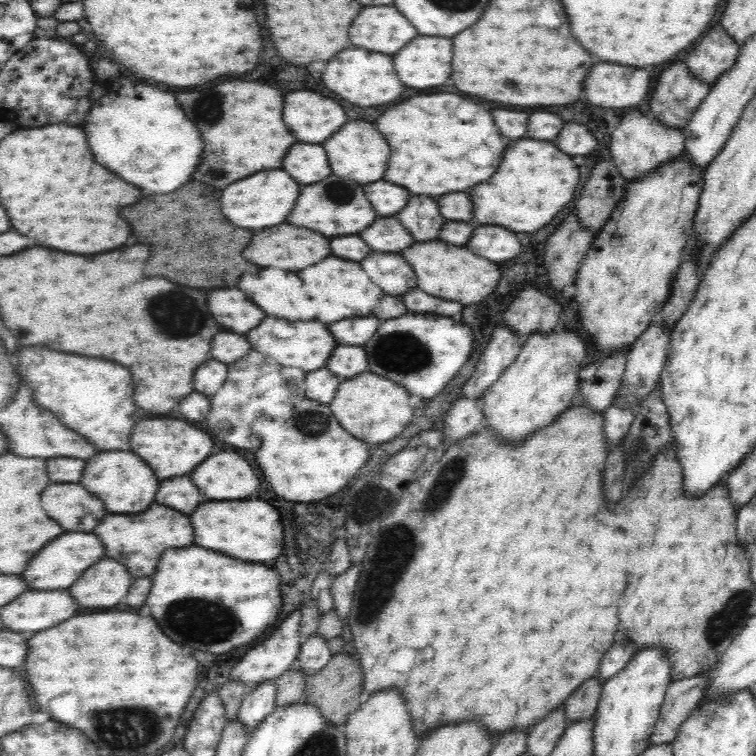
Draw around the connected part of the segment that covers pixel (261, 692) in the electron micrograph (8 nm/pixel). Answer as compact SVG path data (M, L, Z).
M276 679L259 682L245 696L238 717L249 732L276 706Z

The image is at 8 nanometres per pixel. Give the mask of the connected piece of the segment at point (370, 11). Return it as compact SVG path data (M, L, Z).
M394 5L362 8L348 28L348 38L356 48L394 54L416 36L408 22Z

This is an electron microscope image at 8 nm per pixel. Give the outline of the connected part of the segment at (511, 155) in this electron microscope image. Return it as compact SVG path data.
M516 140L504 148L494 176L470 188L472 220L482 226L504 226L512 232L540 230L574 198L576 184L578 168L572 164L572 158L562 154L554 144Z

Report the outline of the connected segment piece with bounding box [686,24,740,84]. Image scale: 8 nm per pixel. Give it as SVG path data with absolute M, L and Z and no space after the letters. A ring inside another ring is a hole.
M714 24L704 34L700 44L694 46L692 52L696 54L688 54L686 64L690 66L692 75L712 84L718 75L734 66L739 48L740 45L724 32L720 24Z

